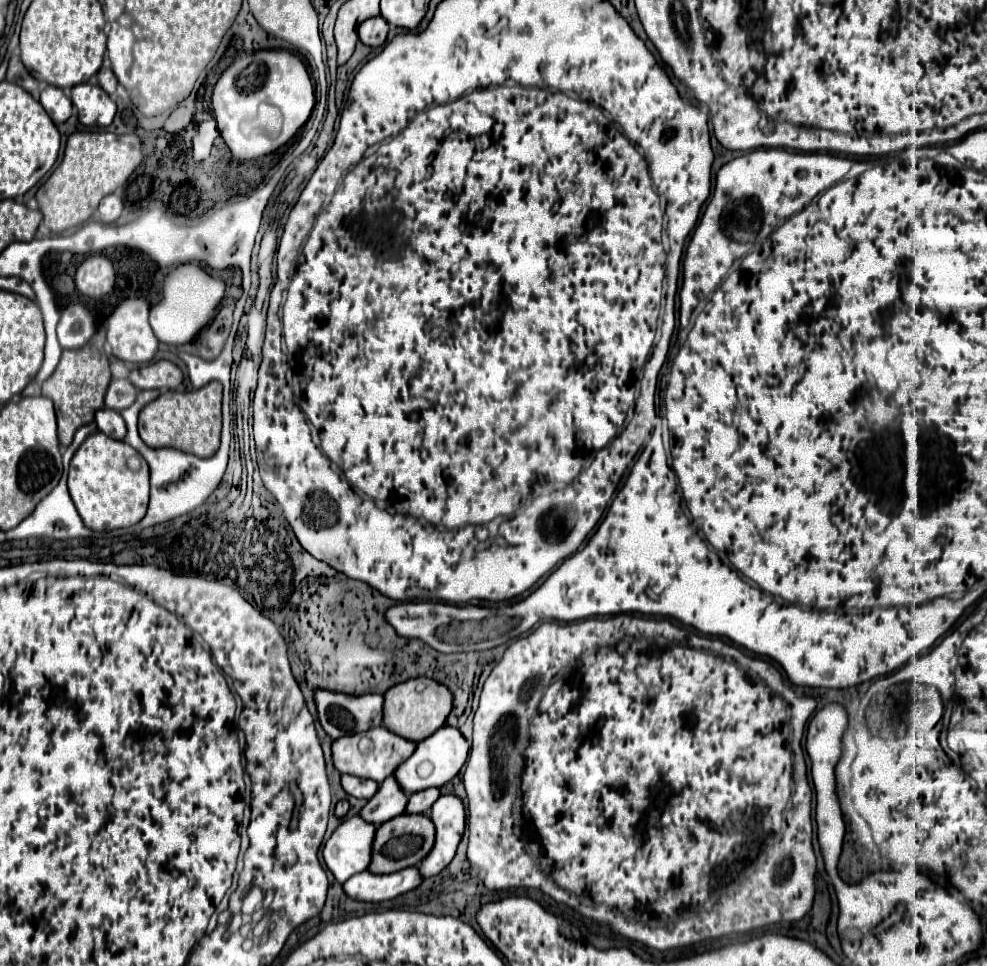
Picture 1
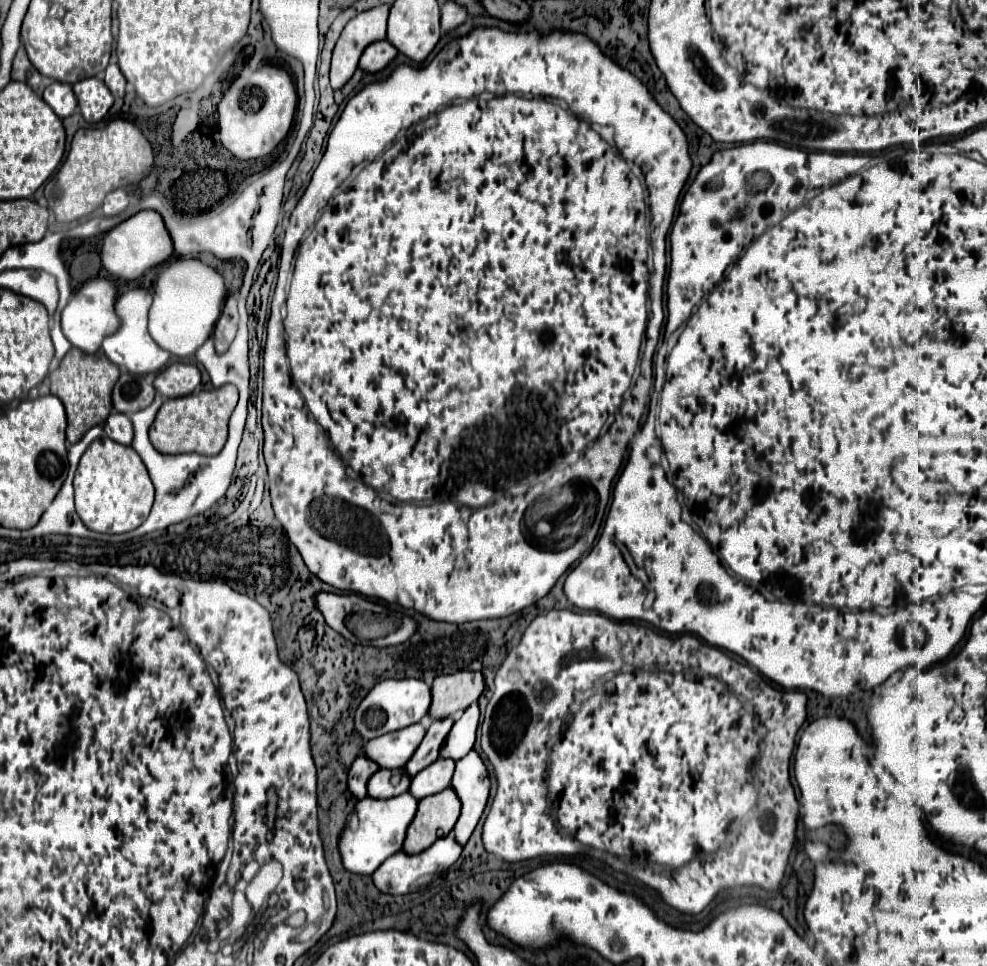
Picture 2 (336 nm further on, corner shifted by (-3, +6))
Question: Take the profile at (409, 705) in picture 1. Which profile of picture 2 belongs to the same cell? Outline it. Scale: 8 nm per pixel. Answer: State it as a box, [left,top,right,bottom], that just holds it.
[429,671,485,719]

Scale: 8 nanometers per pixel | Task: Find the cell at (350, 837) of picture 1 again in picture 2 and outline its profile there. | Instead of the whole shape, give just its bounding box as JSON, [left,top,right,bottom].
[339,793,417,875]

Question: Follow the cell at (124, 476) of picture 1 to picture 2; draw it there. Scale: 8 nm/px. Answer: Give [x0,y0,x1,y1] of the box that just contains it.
[75,437,153,533]

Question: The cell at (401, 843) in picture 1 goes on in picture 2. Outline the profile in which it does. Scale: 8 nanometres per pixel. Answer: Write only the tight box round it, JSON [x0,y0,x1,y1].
[403,787,461,855]

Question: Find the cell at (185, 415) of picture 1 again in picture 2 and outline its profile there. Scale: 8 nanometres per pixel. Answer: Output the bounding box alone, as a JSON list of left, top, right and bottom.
[149,385,237,455]

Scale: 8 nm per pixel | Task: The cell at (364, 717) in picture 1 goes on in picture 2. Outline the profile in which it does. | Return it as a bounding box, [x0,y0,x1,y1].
[355,679,431,741]

